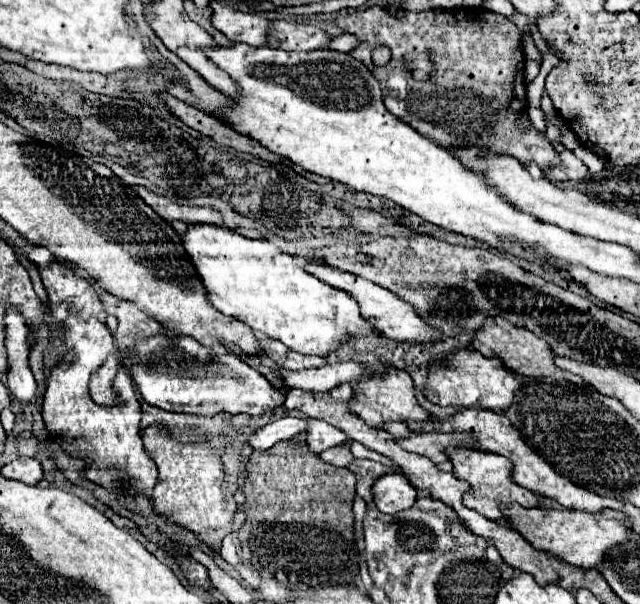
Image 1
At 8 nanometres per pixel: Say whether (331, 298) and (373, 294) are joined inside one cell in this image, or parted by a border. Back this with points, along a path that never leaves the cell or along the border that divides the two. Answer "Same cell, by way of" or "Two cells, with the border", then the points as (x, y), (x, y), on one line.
Two cells, with the border (314, 277), (323, 281), (326, 285), (331, 285), (334, 289), (349, 293), (350, 297), (353, 297), (358, 302), (360, 315), (367, 323)

